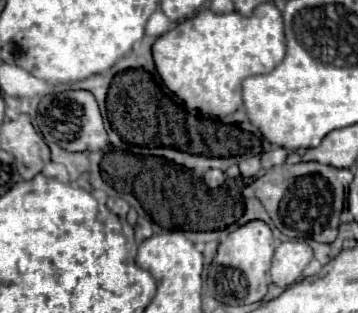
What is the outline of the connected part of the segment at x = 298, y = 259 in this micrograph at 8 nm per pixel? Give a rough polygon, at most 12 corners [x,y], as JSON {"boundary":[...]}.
{"boundary":[[302,240],[282,242],[272,258],[272,282],[296,284],[314,256]]}

